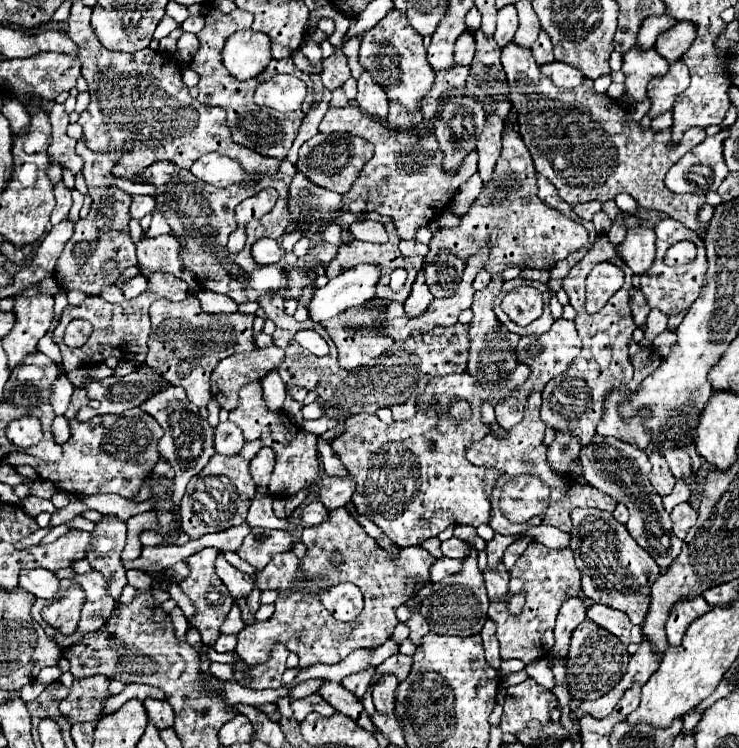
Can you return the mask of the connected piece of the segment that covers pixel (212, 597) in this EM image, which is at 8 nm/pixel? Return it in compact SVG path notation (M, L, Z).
M206 547L206 549L190 555L186 559L190 573L188 573L188 577L184 581L178 583L180 589L190 597L190 601L196 607L194 617L190 617L190 625L198 627L198 631L202 633L204 645L208 645L208 647L214 647L216 639L220 637L220 625L224 623L224 619L226 619L226 615L228 615L228 611L230 611L232 603L234 603L232 597L230 597L230 593L226 591L226 585L218 579L216 571L214 571L214 559L218 555L220 555L220 551L216 547Z

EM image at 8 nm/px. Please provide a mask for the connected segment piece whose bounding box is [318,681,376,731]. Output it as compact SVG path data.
M324 681L322 683L322 689L318 689L318 693L342 715L348 715L352 717L362 729L366 731L376 731L370 717L366 715L364 707L362 707L362 701L356 699L350 691L346 691L340 683L332 683L332 681Z

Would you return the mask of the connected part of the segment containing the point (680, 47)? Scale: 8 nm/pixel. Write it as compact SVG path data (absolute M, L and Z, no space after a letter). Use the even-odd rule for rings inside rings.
M676 23L674 27L670 27L670 31L664 31L662 35L658 35L654 49L668 63L676 63L682 57L682 53L692 45L694 37L696 33L692 23Z

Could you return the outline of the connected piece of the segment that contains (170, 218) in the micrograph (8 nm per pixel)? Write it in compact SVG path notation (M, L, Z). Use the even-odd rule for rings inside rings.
M158 161L158 163L152 163L146 171L138 173L138 179L152 183L152 187L156 189L154 201L160 207L162 215L166 217L166 223L170 225L170 235L174 235L180 243L180 249L178 249L180 259L182 259L184 267L190 269L198 277L198 281L202 283L204 289L224 293L236 303L256 301L266 293L276 293L276 291L286 289L288 279L286 279L284 271L280 271L278 267L260 267L258 263L254 263L254 259L250 259L250 241L258 241L260 237L268 237L268 235L284 235L286 233L288 219L284 215L284 209L286 209L288 183L290 183L288 175L278 171L274 175L262 175L254 183L246 183L246 185L238 183L238 185L220 189L210 183L202 183L196 177L192 177L188 181L172 179L172 163ZM266 187L274 187L280 193L274 209L268 215L264 215L262 219L248 223L246 225L248 241L246 241L244 249L240 253L230 253L226 243L228 243L230 233L236 229L234 207L248 195L256 195L258 191L266 189Z

